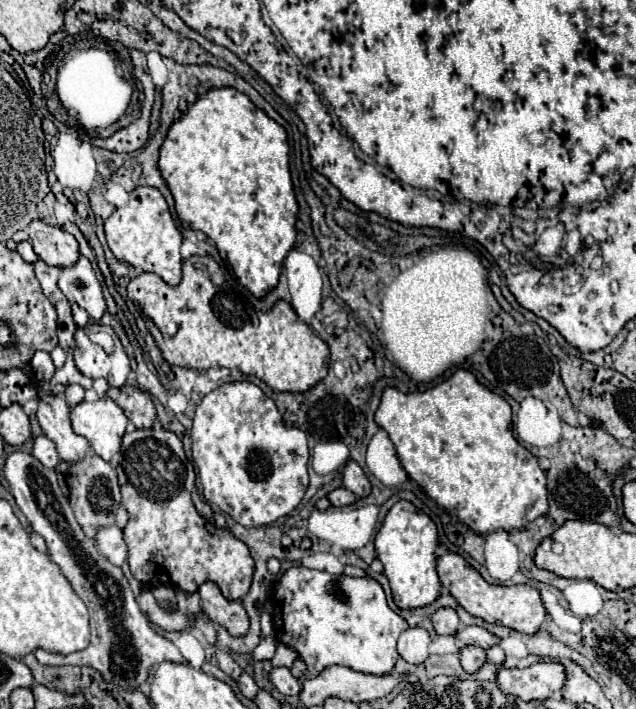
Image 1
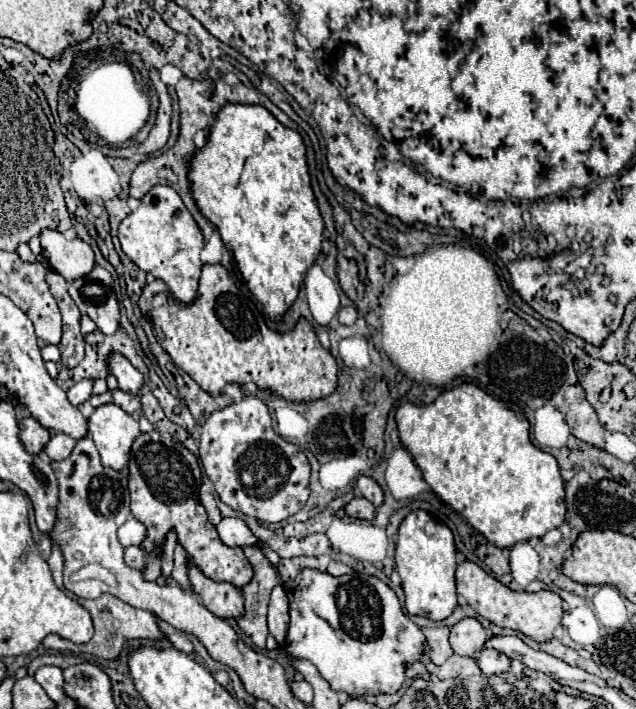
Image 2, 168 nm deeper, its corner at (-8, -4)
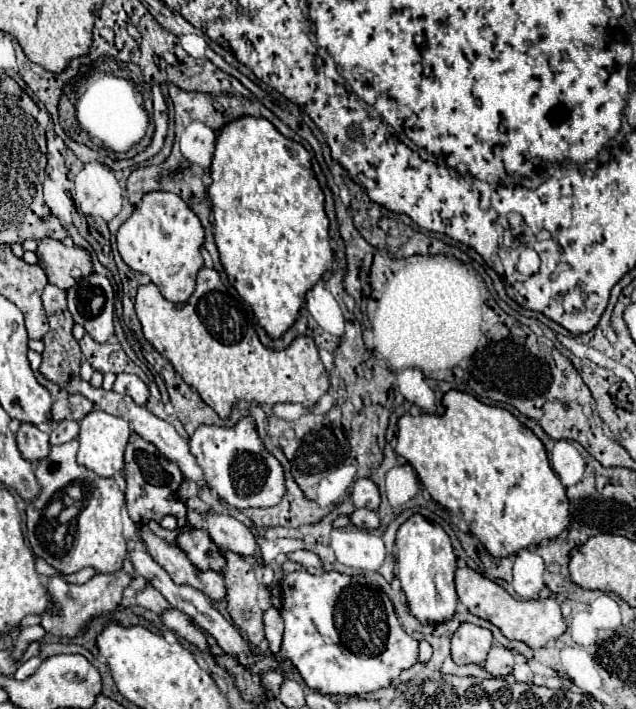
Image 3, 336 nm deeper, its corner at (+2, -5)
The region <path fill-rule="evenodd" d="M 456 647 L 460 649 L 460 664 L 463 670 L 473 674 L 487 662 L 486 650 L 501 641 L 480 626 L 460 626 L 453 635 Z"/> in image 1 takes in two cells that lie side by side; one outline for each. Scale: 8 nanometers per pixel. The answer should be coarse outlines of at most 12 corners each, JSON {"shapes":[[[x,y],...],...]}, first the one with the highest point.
{"shapes":[[[477,625],[460,626],[453,637],[459,649],[487,650],[501,641]],[[468,645],[459,652],[463,670],[477,672],[487,662],[485,648]]]}

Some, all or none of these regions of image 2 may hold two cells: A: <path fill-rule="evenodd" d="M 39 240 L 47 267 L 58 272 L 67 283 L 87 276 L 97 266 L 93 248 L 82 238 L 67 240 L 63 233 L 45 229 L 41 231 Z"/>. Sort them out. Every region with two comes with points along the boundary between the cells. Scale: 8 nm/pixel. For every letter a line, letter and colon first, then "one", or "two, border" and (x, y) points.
A: one

